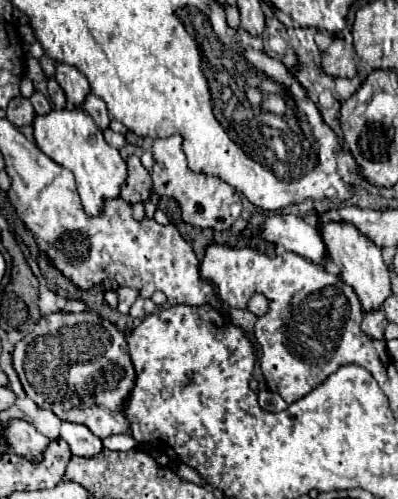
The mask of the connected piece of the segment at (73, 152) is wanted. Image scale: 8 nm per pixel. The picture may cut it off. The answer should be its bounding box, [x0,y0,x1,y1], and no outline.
[33,108,127,214]

